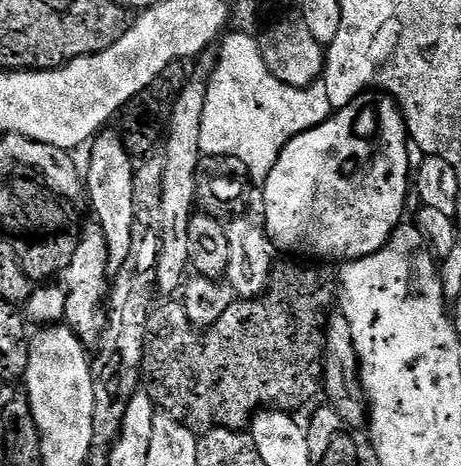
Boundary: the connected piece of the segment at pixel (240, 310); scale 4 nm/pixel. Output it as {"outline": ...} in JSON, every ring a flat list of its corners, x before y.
{"outline":[[278,265,273,271,273,281,269,283,268,291,259,298,248,300,236,300,227,308,227,312,220,316,217,324,204,331,193,326,187,318,182,303,177,300,165,300,154,309,153,315,147,320,147,340,145,341,145,355,141,372,143,375,143,390,149,394,150,400,158,411,170,414,175,420,179,420,194,434,200,436,209,430,240,430,244,431,250,425,253,418,262,408,276,408,282,411,297,412,300,406,305,406,313,397,320,395,323,390,321,377,325,371,325,339,327,337,327,319,334,309,335,299,339,290,325,274,317,270,308,270,305,266,281,266]]}

